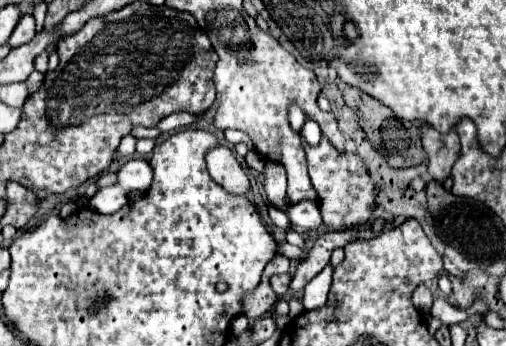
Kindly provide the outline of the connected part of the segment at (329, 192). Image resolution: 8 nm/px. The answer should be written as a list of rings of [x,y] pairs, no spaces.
[[[322,138],[320,144],[316,146],[310,146],[306,142],[302,144],[308,160],[310,180],[314,184],[314,190],[318,192],[316,204],[322,212],[328,230],[342,230],[342,228],[366,224],[376,208],[376,196],[380,192],[380,186],[370,178],[364,160],[358,154],[338,152],[336,148],[332,148],[332,144],[326,138]]]

